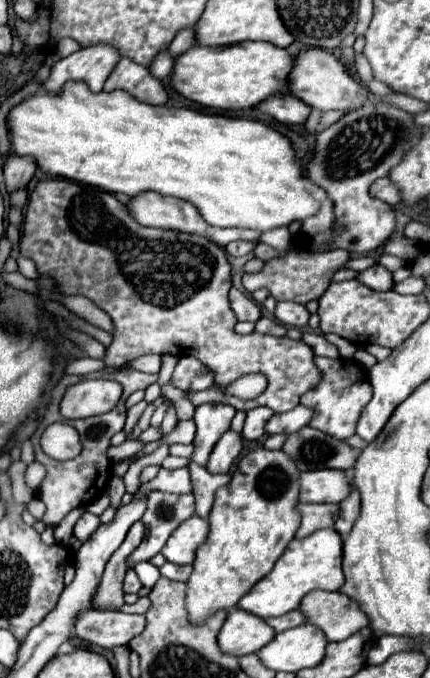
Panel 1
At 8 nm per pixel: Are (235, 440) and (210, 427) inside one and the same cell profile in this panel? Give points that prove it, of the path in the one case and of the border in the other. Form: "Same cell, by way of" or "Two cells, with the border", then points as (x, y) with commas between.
Two cells, with the border (206, 465), (215, 444), (230, 429)

